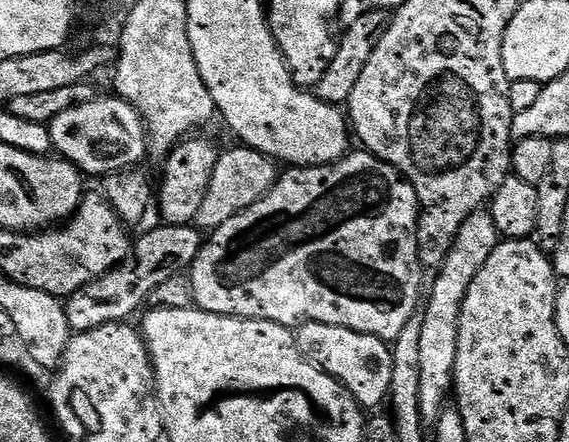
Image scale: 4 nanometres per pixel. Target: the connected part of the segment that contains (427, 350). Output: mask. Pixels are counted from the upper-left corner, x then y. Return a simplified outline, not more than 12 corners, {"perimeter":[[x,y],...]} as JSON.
{"perimeter":[[489,210],[460,227],[429,284],[420,413],[437,424],[454,385],[462,306],[500,236]]}

